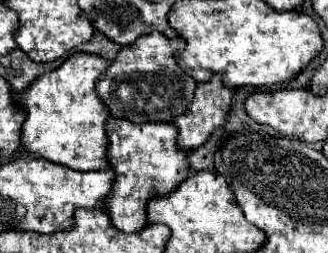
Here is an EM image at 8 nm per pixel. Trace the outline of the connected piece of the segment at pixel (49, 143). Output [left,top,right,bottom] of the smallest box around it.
[17,52,109,170]

